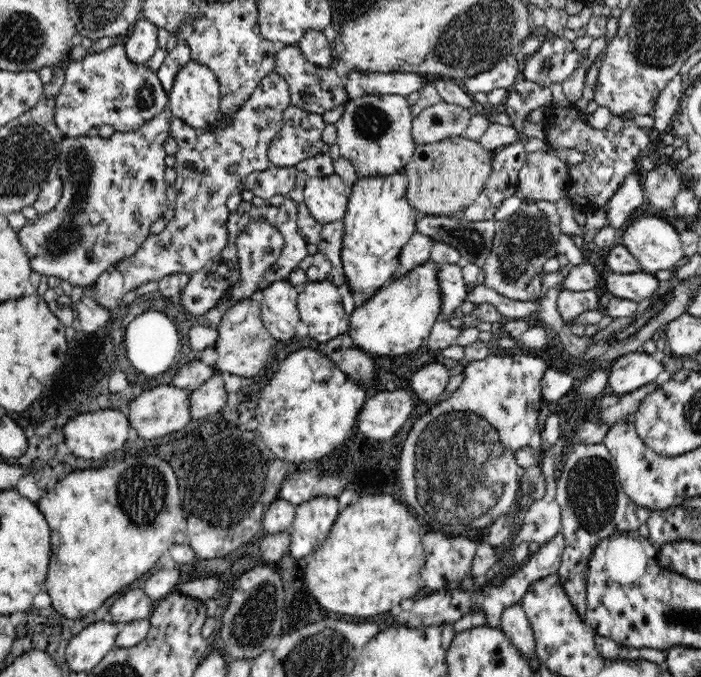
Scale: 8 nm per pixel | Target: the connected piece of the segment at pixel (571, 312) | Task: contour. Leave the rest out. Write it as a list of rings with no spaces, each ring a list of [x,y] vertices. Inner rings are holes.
[[[562,288],[557,298],[557,309],[564,322],[571,326],[570,322],[576,316],[586,312],[586,310],[594,310],[599,308],[598,295],[594,289],[574,292]]]

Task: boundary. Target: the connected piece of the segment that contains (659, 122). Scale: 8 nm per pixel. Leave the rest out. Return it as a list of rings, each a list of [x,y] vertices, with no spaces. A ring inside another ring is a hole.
[[[676,75],[672,82],[669,82],[666,88],[660,93],[657,102],[655,103],[653,127],[658,132],[664,131],[671,123],[673,116],[680,107],[680,102],[685,93],[685,83],[680,80],[679,75]]]

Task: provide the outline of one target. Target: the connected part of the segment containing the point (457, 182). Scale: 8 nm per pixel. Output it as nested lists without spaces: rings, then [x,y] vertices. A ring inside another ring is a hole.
[[[456,135],[439,143],[416,145],[412,160],[403,168],[407,178],[407,201],[424,214],[453,215],[464,210],[482,192],[486,181],[491,177],[493,151],[486,150],[479,141]]]

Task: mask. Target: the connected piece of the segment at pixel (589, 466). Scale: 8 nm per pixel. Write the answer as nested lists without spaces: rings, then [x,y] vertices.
[[[576,443],[566,454],[564,468],[557,483],[557,503],[561,510],[561,529],[565,536],[565,547],[561,556],[558,581],[562,591],[568,595],[576,613],[585,618],[586,576],[588,560],[594,544],[604,536],[622,531],[636,531],[647,524],[652,510],[633,502],[622,489],[616,473],[615,462],[605,444]]]

